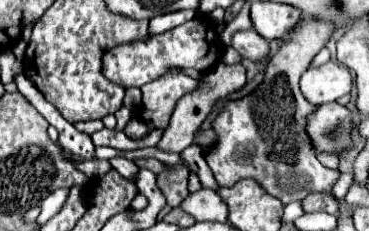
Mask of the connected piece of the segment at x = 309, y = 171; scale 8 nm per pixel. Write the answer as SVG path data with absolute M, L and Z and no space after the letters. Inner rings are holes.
M304 19L292 31L292 41L282 45L278 55L270 57L266 65L264 83L244 99L228 101L224 111L214 121L218 145L208 151L206 161L220 187L230 187L240 179L256 179L272 197L284 205L302 201L308 193L330 191L338 179L338 171L324 167L306 139L306 115L316 107L306 103L300 93L300 75L308 69L312 57L326 45L336 27L322 19Z

